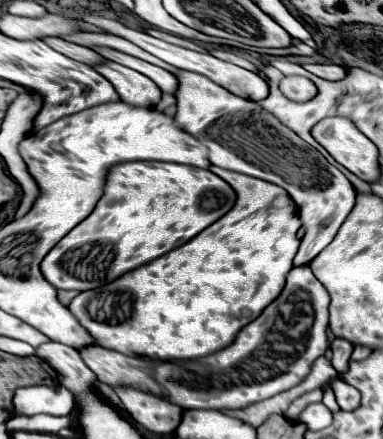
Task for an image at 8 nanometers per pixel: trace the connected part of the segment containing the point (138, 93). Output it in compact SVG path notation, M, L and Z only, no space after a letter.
M115 62L99 64L99 66L95 66L95 70L99 74L103 74L115 86L119 98L131 106L143 106L143 108L153 106L155 108L161 100L159 86L137 70L131 70L127 66L115 64Z

